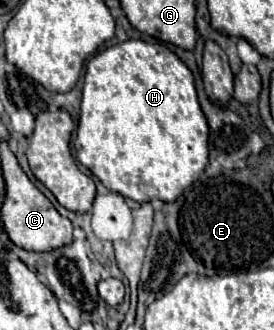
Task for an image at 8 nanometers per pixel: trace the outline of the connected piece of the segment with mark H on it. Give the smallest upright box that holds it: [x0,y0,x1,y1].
[75,39,209,201]

